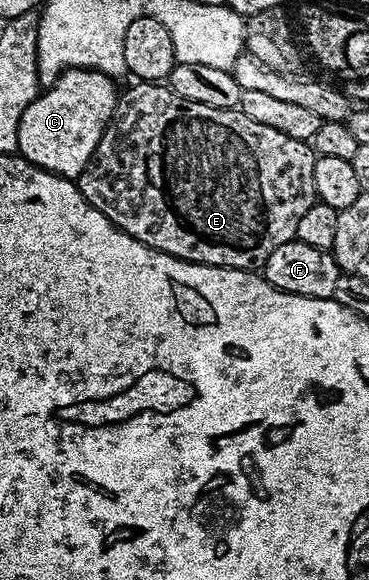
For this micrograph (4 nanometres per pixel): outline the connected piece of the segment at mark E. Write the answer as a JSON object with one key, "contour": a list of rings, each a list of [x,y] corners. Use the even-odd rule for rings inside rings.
{"contour":[[[138,81],[133,85],[135,87],[130,87],[127,91],[123,90],[121,92],[118,108],[115,109],[114,115],[106,127],[106,132],[100,137],[100,145],[96,145],[96,153],[91,157],[90,163],[84,169],[84,173],[78,176],[76,180],[80,193],[92,206],[100,209],[100,213],[104,213],[104,217],[108,217],[108,221],[112,221],[114,227],[119,227],[124,233],[128,233],[128,237],[132,237],[136,241],[140,241],[160,253],[171,255],[177,259],[183,259],[186,263],[199,263],[200,265],[208,265],[209,267],[231,267],[232,269],[240,269],[241,271],[254,271],[261,268],[262,264],[268,261],[268,253],[272,253],[272,249],[276,249],[280,245],[287,243],[289,239],[295,238],[296,225],[300,225],[300,217],[304,217],[304,213],[308,213],[308,209],[316,202],[316,196],[314,194],[314,161],[316,156],[313,146],[305,139],[288,137],[288,133],[280,133],[280,129],[272,129],[268,125],[260,125],[260,121],[252,121],[252,117],[245,115],[241,109],[213,107],[212,105],[197,103],[196,101],[188,101],[176,94],[169,86],[163,85],[158,81]]]}

